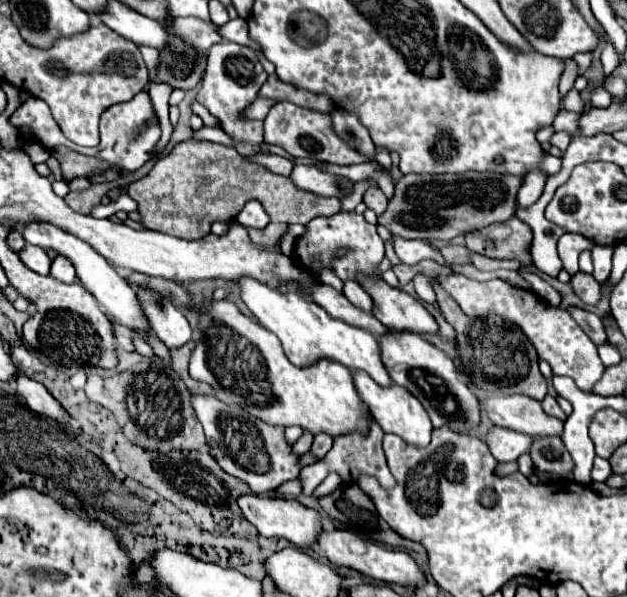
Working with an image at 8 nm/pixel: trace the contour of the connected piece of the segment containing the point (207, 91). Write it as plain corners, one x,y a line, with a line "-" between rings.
222,41
222,43
212,45
210,55
208,55
208,65
206,65
206,71
202,77
202,87
200,87
196,99
214,117
220,119
222,129
230,137
238,139
236,149
240,151
240,155
252,155
252,153
262,151
258,147
264,141
262,139
262,133
264,133
262,121
240,121
238,115
244,107
248,107
256,99
256,93
262,87
262,83
266,81
266,77
268,77
268,73
264,71
264,67
260,65
260,61
252,49
236,45
232,41

